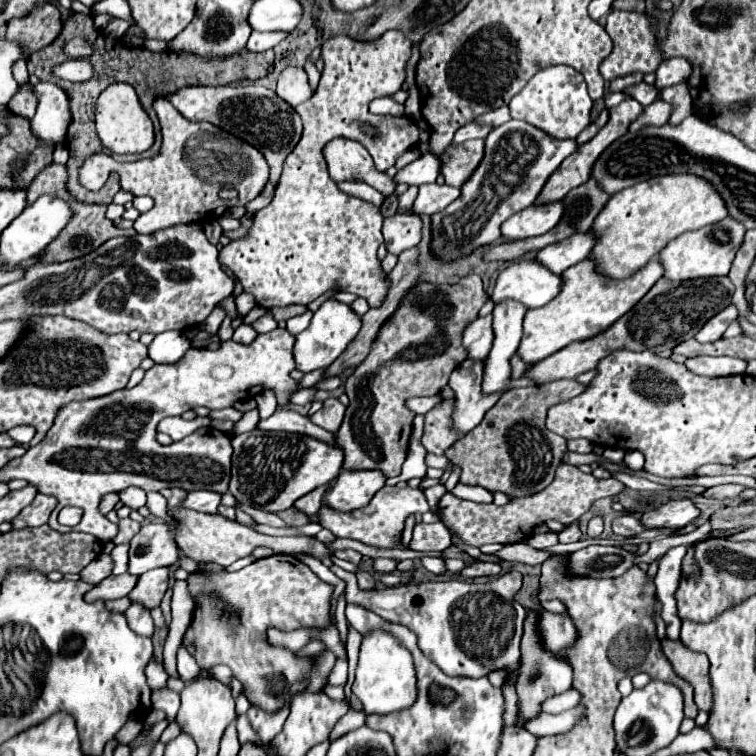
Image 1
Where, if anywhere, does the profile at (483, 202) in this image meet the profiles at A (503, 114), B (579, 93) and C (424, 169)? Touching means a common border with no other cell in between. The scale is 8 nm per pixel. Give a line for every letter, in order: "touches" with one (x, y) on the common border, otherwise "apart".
A: touches (502, 124)
B: touches (542, 130)
C: apart

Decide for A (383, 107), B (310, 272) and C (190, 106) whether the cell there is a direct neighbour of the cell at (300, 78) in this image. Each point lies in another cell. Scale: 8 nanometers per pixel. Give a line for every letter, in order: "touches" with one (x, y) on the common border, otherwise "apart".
A: apart
B: touches (305, 100)
C: touches (284, 100)

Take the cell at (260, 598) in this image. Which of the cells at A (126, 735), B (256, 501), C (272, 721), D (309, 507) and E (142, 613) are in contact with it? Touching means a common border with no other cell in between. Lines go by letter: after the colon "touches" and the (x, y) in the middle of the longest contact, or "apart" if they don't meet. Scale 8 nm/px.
A: apart
B: apart
C: touches (268, 710)
D: apart
E: apart

